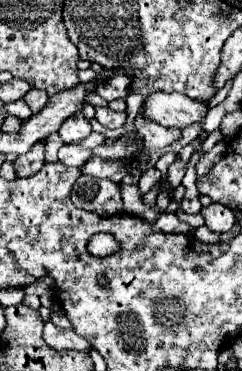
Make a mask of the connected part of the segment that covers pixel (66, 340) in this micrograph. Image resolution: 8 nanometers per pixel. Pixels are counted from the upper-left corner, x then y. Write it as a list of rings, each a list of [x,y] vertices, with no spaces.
[[[46,322],[44,324],[44,340],[48,346],[56,348],[56,350],[62,350],[62,348],[70,348],[70,350],[88,350],[90,344],[76,336],[74,330],[62,330],[58,326],[54,326],[52,322]]]

